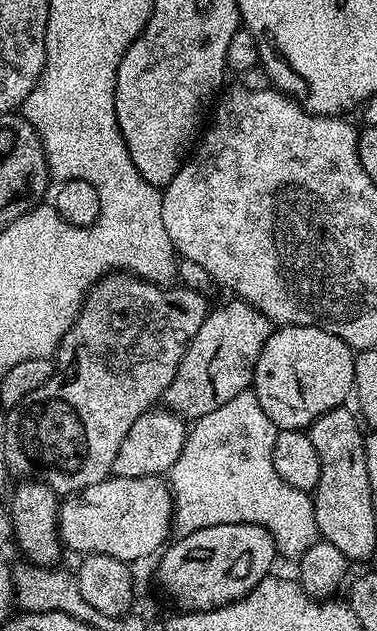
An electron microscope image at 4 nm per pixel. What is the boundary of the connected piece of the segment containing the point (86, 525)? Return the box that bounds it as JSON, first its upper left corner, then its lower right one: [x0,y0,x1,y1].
[60,475,173,562]

